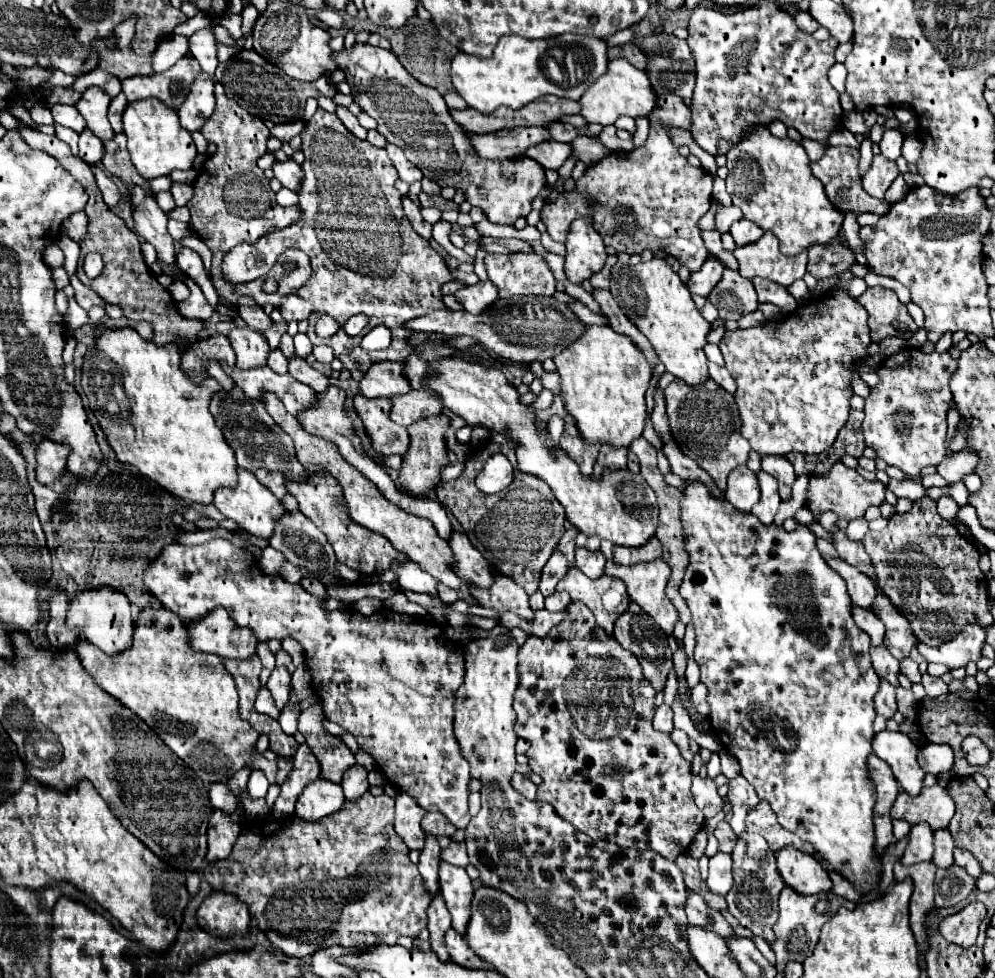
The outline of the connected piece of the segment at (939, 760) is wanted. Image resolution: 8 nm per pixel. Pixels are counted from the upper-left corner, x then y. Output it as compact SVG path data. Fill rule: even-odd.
M926 742L918 750L918 762L924 772L930 774L940 774L940 772L950 772L954 764L954 752L946 744L934 744Z

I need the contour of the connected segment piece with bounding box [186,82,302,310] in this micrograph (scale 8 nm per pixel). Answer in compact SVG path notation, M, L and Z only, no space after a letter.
M216 82L216 108L210 120L204 122L202 130L208 142L216 144L216 154L210 156L210 170L204 170L194 180L194 196L186 204L190 210L190 230L204 240L208 248L212 248L212 282L220 298L232 304L238 310L238 300L242 296L254 298L260 306L268 304L268 294L262 290L264 280L254 280L248 284L232 284L222 278L222 258L240 242L256 242L260 236L290 226L300 220L298 206L280 206L276 202L276 192L272 192L268 178L258 168L256 160L266 152L266 138L270 130L258 118L246 112L236 100L228 98L222 84Z

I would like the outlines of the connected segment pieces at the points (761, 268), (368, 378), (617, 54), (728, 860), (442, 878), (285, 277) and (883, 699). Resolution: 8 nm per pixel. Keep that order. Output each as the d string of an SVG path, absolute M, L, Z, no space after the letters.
M770 232L752 244L736 246L734 256L744 278L768 278L782 286L790 286L806 272L806 250L796 256L784 256L778 248L778 238Z
M374 362L358 382L358 392L368 398L404 394L406 390L410 390L410 384L402 374L402 362Z
M624 44L624 46L614 46L614 48L608 48L608 58L624 58L628 60L632 66L636 68L646 68L646 56L642 54L642 50L636 46L636 44Z
M718 852L710 858L710 876L706 880L708 888L716 894L726 896L732 886L732 856Z
M442 860L438 868L438 884L440 894L446 900L446 908L452 916L452 928L458 934L464 934L466 918L470 918L470 894L474 894L472 880L464 868L450 866Z
M310 260L308 268L292 268L292 270L270 270L272 278L278 282L276 294L288 296L294 294L308 278L310 278Z
M880 678L880 688L878 688L876 696L874 696L874 708L876 708L876 714L880 714L884 718L894 716L894 712L896 712L894 686L890 682L886 682L884 678Z

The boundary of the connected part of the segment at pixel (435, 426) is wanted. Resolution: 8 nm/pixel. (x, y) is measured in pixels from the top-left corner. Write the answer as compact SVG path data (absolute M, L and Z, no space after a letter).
M446 414L440 416L430 416L424 420L418 420L414 424L408 426L408 434L410 434L410 446L408 452L404 454L402 466L398 470L398 480L404 492L412 494L412 496L428 496L430 492L434 492L438 488L438 484L442 484L442 470L448 464L448 446L446 446L446 432L452 428L450 418Z

